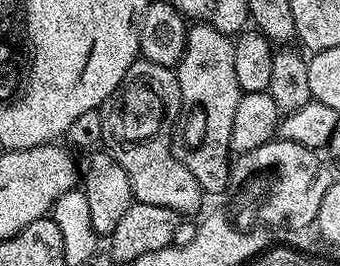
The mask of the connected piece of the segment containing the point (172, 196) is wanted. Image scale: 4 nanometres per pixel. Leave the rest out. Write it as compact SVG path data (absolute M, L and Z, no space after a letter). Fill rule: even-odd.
M138 58L137 62L127 69L123 81L119 81L115 93L107 97L107 101L101 104L99 110L103 117L101 143L104 150L113 155L119 165L123 165L123 173L127 173L127 181L131 181L131 193L136 202L163 205L163 209L175 209L182 217L192 216L189 215L192 211L200 209L203 192L199 181L180 158L173 156L173 126L177 123L177 114L183 110L181 90L174 68L155 65L151 61Z

